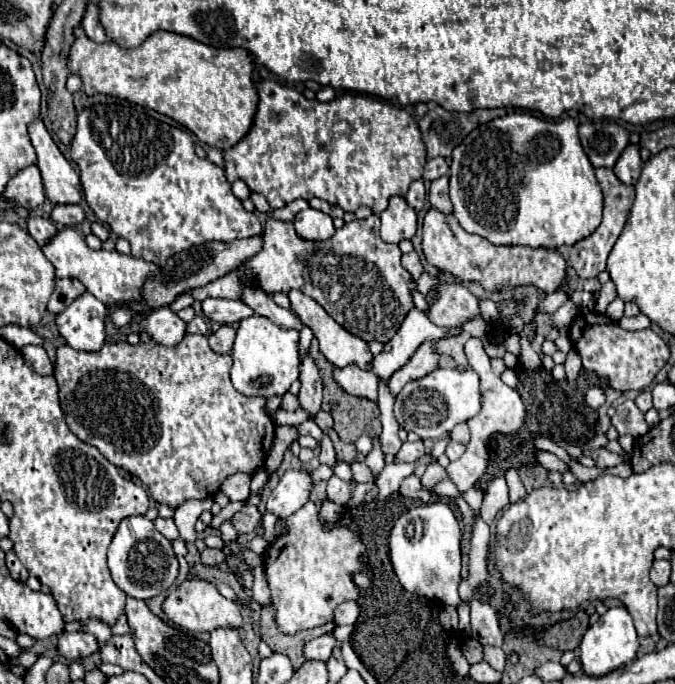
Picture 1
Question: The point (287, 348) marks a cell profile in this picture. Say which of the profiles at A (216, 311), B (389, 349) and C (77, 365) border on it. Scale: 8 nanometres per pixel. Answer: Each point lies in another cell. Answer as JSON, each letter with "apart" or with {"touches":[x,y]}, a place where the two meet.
{"A":{"touches":[244,318]},"B":"apart","C":{"touches":[234,386]}}

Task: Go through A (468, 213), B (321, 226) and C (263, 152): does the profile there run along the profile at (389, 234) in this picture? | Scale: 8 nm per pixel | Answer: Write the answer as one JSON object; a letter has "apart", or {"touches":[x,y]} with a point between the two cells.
{"A":"apart","B":"apart","C":{"touches":[388,201]}}

